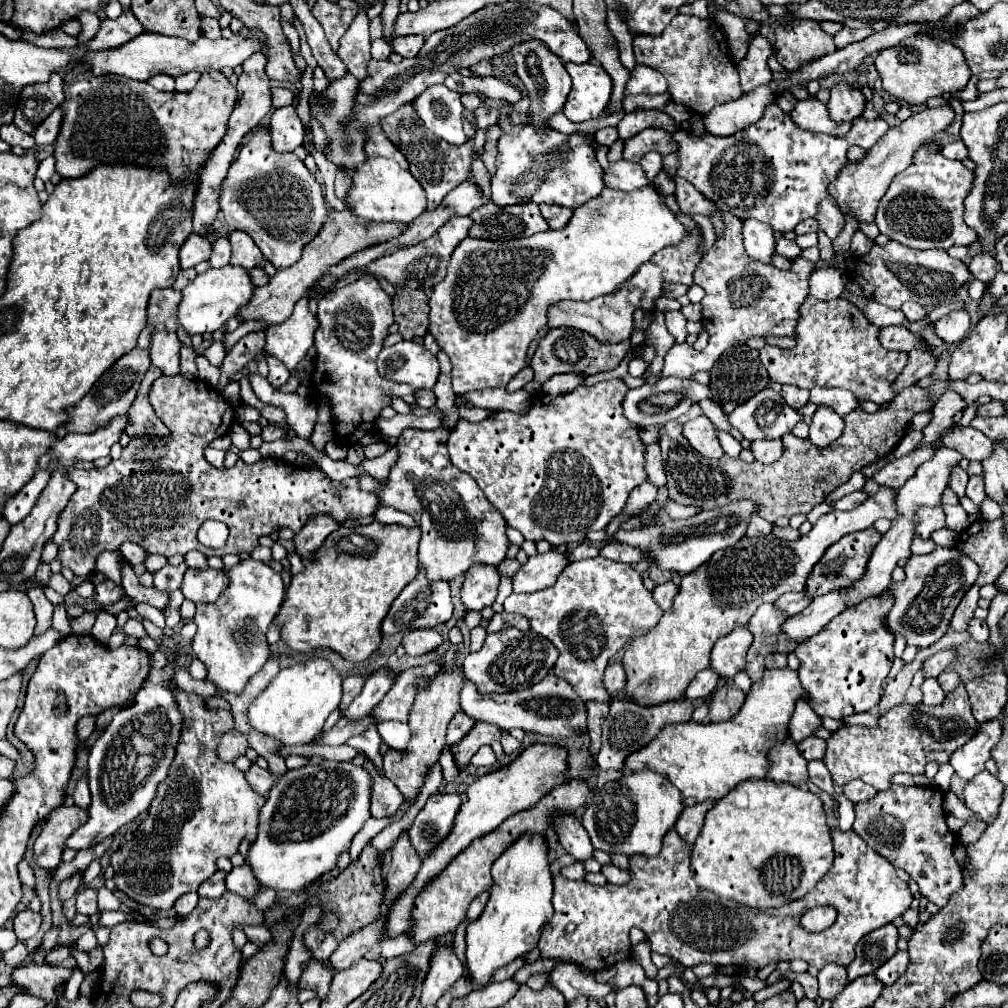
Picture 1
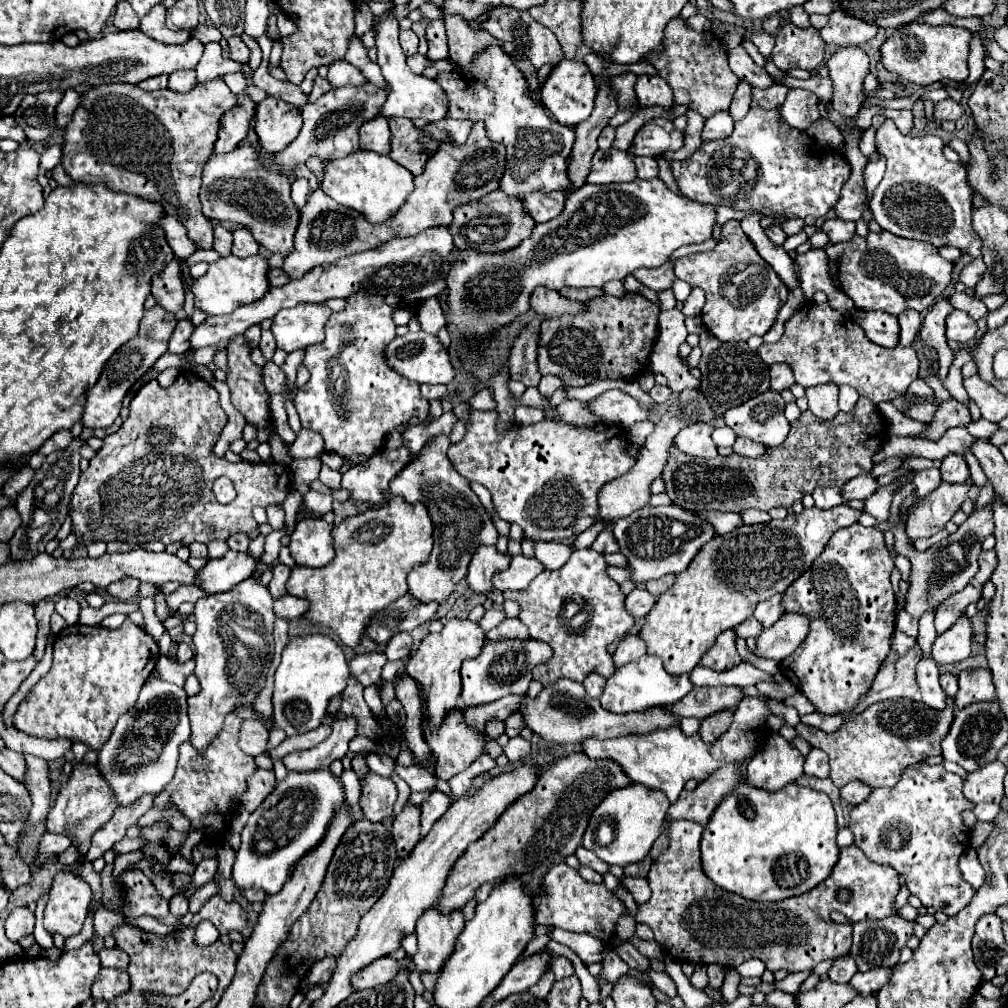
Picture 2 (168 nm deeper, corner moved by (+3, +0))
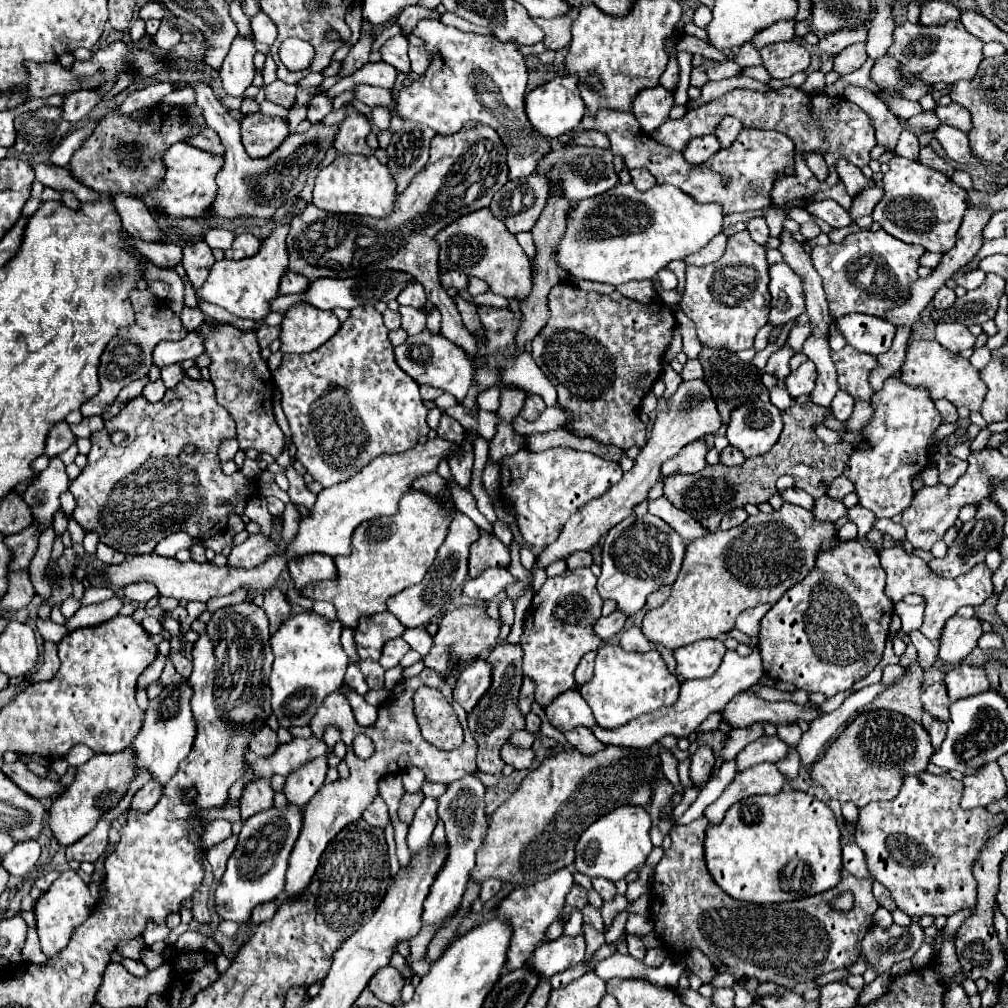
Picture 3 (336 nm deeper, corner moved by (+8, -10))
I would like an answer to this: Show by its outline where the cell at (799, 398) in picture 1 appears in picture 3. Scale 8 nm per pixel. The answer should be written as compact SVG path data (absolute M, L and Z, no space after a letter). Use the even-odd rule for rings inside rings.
M783 344L777 352L773 352L771 356L769 356L769 360L767 360L767 366L765 366L765 372L767 374L773 374L773 376L777 376L777 378L785 378L787 376L787 372L791 372L789 370L789 360L795 356L795 352L787 346L787 344Z

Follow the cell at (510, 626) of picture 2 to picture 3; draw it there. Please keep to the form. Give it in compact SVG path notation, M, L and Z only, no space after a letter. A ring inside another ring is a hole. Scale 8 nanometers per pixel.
M509 642L495 646L487 662L493 668L493 680L491 680L491 690L479 700L479 706L469 714L469 730L479 746L477 750L477 766L483 772L489 774L499 774L505 766L505 762L499 756L501 746L509 740L509 736L517 730L523 730L525 726L525 716L519 712L517 700L519 700L519 688L521 688L521 660L523 660L523 650L521 646L513 646Z

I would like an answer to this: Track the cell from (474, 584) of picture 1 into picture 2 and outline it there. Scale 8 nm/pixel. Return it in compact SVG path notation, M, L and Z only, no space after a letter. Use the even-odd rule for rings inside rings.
M480 546L470 562L468 568L468 586L472 588L474 594L484 594L484 592L492 592L492 576L496 572L504 572L504 568L508 568L510 564L510 556L506 554L498 554L494 546Z

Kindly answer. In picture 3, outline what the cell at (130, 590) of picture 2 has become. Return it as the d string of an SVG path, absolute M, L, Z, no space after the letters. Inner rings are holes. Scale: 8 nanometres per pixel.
M151 582L129 584L123 588L123 592L129 602L139 602L139 604L145 604L147 600L151 600L157 594L157 590L155 590L155 586L151 586Z

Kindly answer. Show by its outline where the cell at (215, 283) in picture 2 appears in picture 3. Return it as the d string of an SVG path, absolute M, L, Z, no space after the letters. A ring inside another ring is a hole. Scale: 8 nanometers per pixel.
M289 224L277 226L263 242L255 256L241 260L219 260L213 264L205 284L199 288L199 296L211 304L217 304L231 312L233 316L247 318L253 322L261 322L271 312L271 300L279 294L281 276L287 272L287 248L285 236L289 232Z

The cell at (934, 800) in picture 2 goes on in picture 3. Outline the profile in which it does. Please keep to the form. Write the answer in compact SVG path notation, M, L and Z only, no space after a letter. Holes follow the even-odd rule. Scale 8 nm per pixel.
M921 772L907 776L903 780L901 792L895 800L889 802L871 802L859 810L855 842L865 852L867 866L877 882L881 882L893 896L897 908L909 916L951 916L959 910L975 906L977 900L977 882L973 876L973 864L981 854L981 848L987 844L987 832L991 828L1003 828L1007 814L991 814L987 808L963 810L961 808L963 782L951 778L951 774L933 776Z

